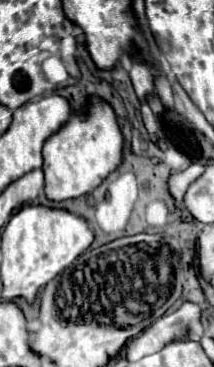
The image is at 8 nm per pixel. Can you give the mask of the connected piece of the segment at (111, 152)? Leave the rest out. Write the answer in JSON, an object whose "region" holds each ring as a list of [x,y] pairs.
{"region":[[[92,95],[88,103],[74,111],[70,119],[44,143],[44,175],[46,187],[44,193],[52,201],[74,199],[94,191],[112,171],[122,163],[124,137],[116,121],[112,105]]]}

